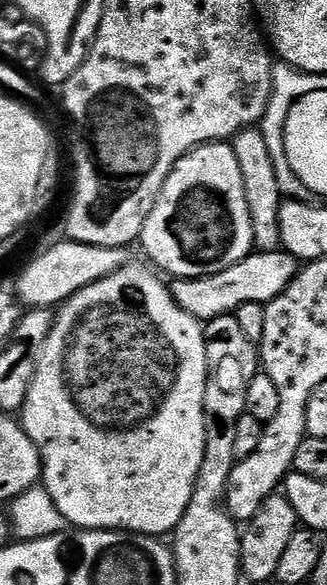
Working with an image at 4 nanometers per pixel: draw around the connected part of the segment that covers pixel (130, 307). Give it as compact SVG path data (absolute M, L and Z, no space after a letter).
M130 262L115 274L79 290L71 299L60 305L53 321L51 334L47 336L41 347L41 353L37 355L37 369L33 375L31 390L27 390L25 405L19 413L21 427L31 438L31 442L37 446L37 453L41 456L43 487L47 490L47 494L51 494L51 498L55 498L59 514L63 514L66 522L77 530L116 530L158 538L164 537L164 532L165 535L172 533L191 502L193 487L199 478L199 466L203 466L205 453L203 402L209 381L205 329L202 321L187 314L187 310L178 306L170 285L164 284L160 280L162 277L152 267L149 268Z

